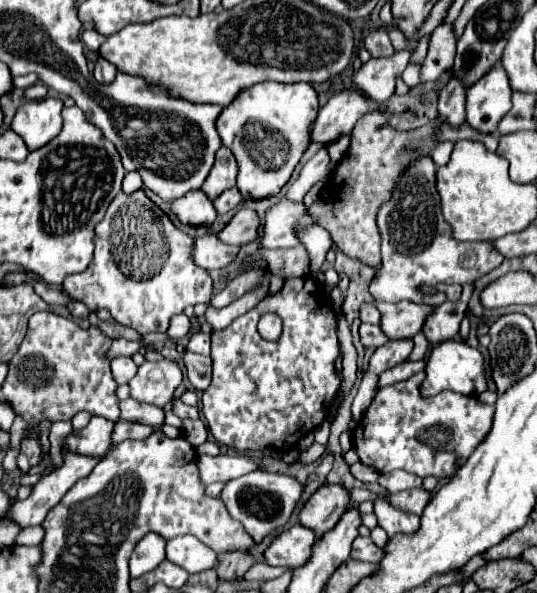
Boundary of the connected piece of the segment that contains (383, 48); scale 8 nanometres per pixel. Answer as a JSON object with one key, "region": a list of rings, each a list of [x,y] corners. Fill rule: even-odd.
{"region":[[[374,31],[374,33],[370,33],[366,37],[364,45],[372,53],[372,57],[390,57],[390,55],[394,55],[386,31]]]}

